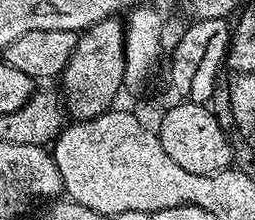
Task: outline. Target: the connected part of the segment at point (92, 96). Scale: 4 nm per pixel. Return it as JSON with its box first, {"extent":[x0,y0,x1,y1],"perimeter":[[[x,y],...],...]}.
{"extent":[61,16,125,119],"perimeter":[[[112,16],[93,24],[76,37],[73,56],[69,56],[69,62],[61,75],[61,97],[66,113],[72,119],[95,118],[112,109],[114,102],[111,101],[118,96],[119,90],[124,89],[125,34],[124,23]]]}

